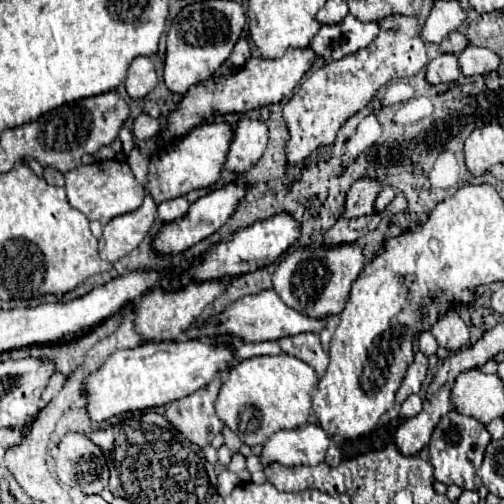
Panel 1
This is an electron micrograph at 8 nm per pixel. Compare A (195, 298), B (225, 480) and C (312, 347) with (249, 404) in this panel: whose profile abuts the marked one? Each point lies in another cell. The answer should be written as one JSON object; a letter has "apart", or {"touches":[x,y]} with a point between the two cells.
{"A":"apart","B":"apart","C":{"touches":[302,361]}}

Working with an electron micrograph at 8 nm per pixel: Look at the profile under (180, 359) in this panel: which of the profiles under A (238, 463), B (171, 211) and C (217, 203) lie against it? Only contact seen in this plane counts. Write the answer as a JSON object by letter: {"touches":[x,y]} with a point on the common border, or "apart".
{"A":"apart","B":"apart","C":"apart"}

